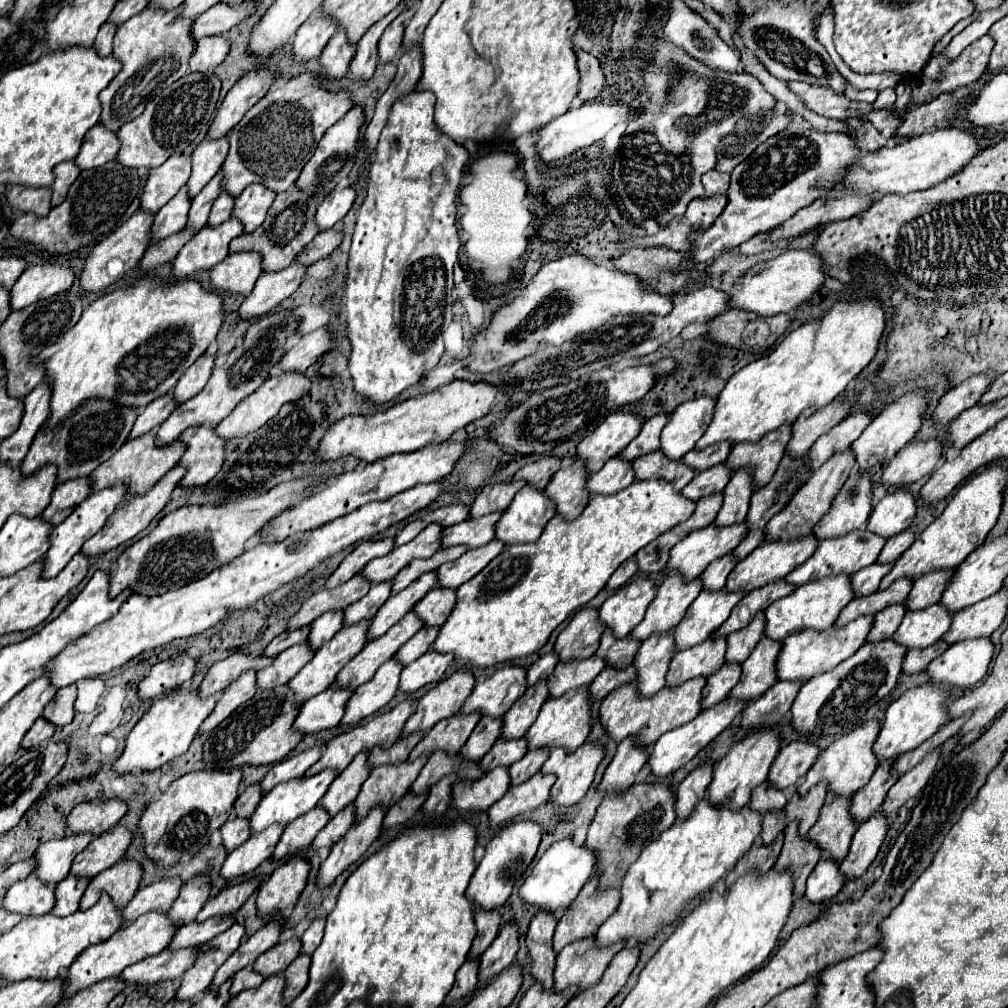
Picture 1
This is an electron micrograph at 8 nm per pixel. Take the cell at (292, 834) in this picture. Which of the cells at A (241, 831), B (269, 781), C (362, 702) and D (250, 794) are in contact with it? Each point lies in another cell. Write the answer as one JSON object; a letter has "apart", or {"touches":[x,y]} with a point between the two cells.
{"A":"apart","B":"apart","C":"apart","D":"apart"}

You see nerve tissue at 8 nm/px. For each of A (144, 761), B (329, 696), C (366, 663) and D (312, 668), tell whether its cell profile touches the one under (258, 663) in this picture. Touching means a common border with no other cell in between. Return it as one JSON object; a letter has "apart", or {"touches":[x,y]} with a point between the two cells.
{"A":{"touches":[209,694]},"B":"apart","C":"apart","D":"apart"}

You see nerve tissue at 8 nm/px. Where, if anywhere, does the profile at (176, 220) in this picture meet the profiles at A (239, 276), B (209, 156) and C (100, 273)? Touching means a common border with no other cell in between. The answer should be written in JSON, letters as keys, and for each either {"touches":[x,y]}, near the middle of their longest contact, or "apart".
{"A":"apart","B":{"touches":[188,191]},"C":{"touches":[151,228]}}

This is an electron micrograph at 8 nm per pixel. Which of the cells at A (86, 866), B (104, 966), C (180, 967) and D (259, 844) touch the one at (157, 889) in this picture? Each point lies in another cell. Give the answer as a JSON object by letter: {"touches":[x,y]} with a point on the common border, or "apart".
{"A":"apart","B":{"touches":[146,913]},"C":"apart","D":"apart"}

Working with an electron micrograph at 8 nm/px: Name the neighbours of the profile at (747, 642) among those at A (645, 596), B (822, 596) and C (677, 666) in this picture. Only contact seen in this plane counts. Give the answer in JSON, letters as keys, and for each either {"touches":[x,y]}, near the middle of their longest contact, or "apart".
{"A":"apart","B":{"touches":[764,622]},"C":{"touches":[726,649]}}

